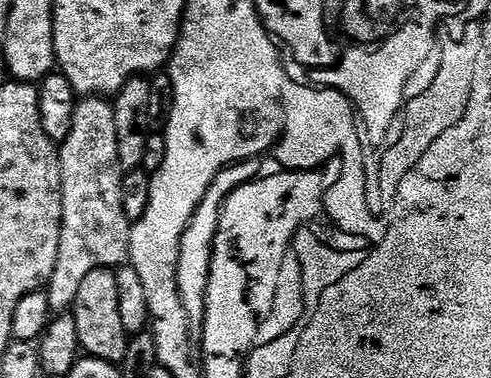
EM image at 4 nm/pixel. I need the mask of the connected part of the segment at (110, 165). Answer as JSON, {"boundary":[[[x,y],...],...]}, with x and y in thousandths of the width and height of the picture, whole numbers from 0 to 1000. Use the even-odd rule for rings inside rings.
{"boundary":[[[173,254],[157,272],[151,296],[151,328],[132,376],[122,378],[124,463],[128,487],[128,593],[120,688],[104,730],[96,775],[100,815],[108,825],[132,825],[143,817],[161,783],[161,762],[177,728],[208,709],[244,709],[263,693],[263,611],[267,585],[253,561],[251,487],[257,452],[248,447],[242,418],[240,352],[234,344],[232,272],[214,254]]]}

